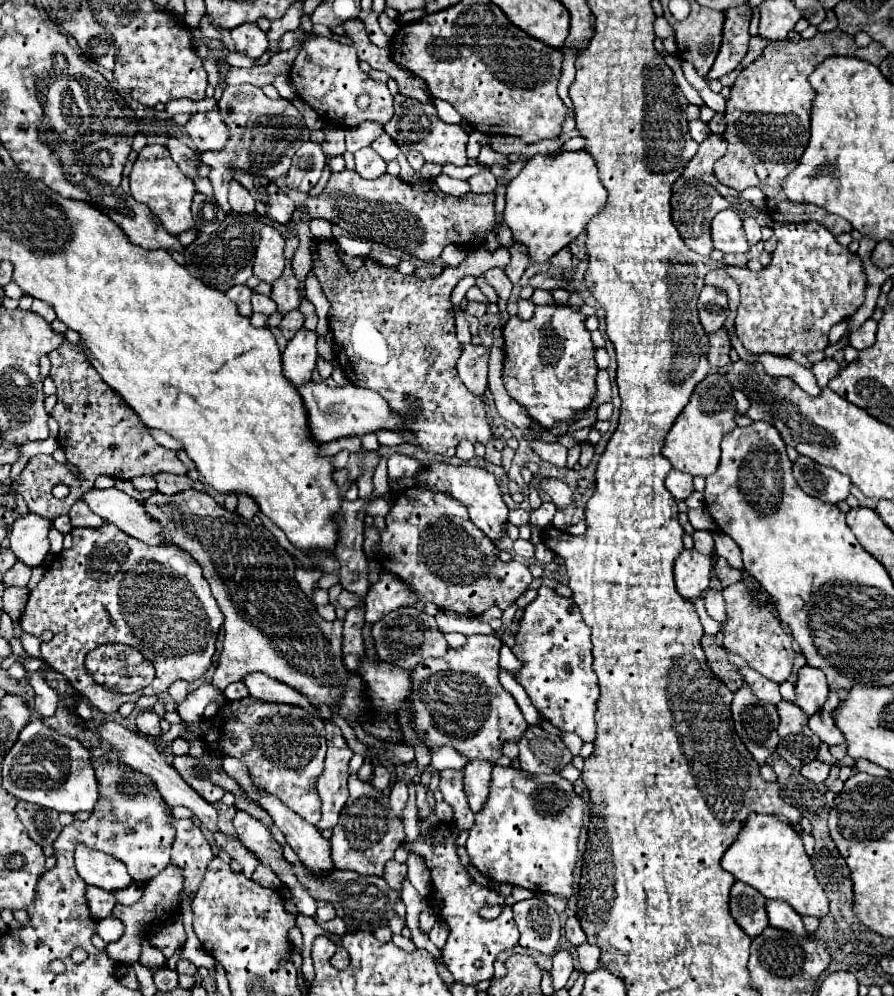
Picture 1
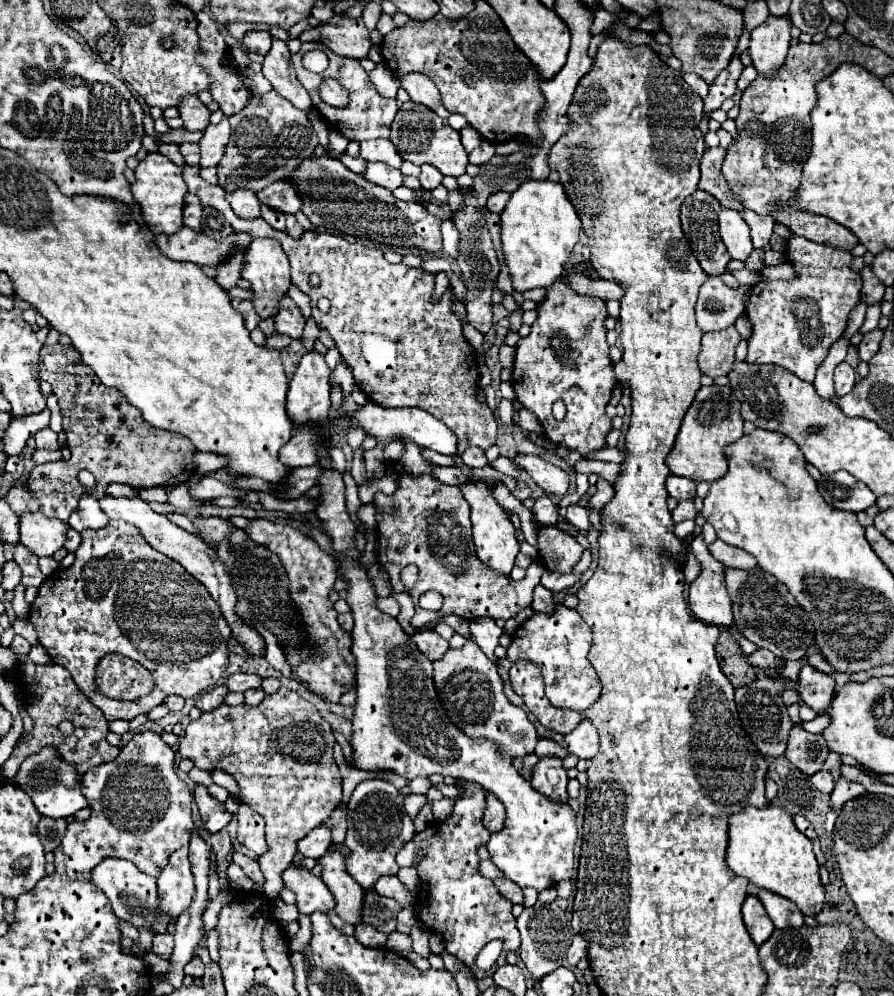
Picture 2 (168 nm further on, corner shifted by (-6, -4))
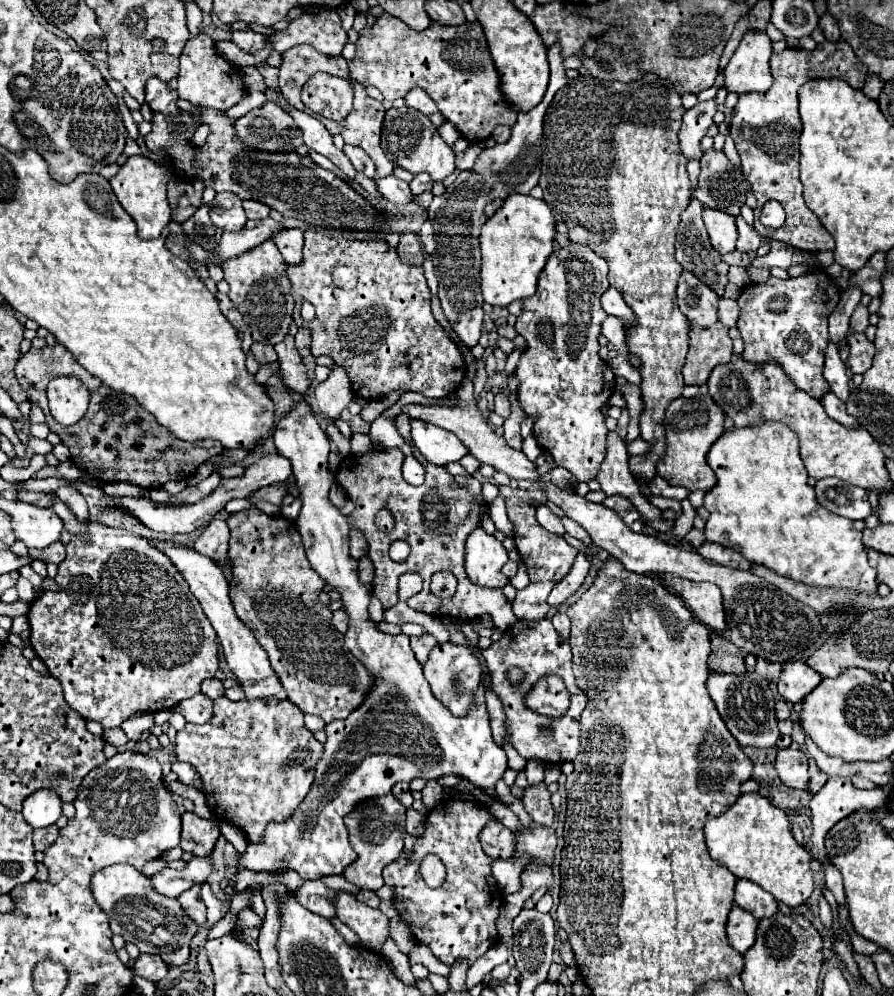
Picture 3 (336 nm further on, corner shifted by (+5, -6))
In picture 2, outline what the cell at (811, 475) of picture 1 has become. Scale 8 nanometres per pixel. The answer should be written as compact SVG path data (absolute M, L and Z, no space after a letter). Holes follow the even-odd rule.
M843 470L831 476L821 476L817 488L825 502L837 510L859 512L867 510L877 500L877 496L861 480Z

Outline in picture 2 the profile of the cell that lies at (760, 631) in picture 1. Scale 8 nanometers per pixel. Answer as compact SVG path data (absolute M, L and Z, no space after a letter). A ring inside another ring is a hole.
M757 648L753 654L745 654L743 658L747 660L747 664L751 664L755 668L761 668L761 670L781 670L785 666L783 658L775 656L769 650L763 650L763 648Z

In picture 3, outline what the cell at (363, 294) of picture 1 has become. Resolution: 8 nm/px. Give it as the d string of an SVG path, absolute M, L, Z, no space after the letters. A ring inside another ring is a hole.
M306 230L304 232L304 262L298 264L298 268L290 268L288 266L288 278L292 282L292 292L294 292L294 300L296 300L296 308L294 308L294 322L296 326L306 326L312 332L312 356L330 356L338 366L342 366L352 382L352 390L354 396L362 398L362 400L378 400L386 394L390 394L392 390L412 390L412 392L420 392L428 398L446 398L450 396L462 382L464 378L464 358L460 354L460 350L456 348L456 344L446 336L446 332L442 330L442 326L434 320L432 310L430 310L430 290L426 286L426 278L424 278L424 270L422 266L414 266L404 262L396 248L390 248L388 242L384 238L372 238L372 240L356 240L356 238L346 238L346 236L324 236L320 232L314 230ZM304 302L310 302L316 310L314 320L304 322L300 316L300 308Z

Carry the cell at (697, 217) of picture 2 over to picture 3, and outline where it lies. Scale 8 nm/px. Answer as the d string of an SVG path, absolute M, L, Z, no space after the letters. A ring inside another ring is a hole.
M692 198L690 206L680 216L678 236L676 236L676 260L682 264L684 270L694 272L706 286L710 286L718 296L724 294L724 288L728 284L728 264L722 260L722 256L712 248L708 240L708 232L702 222L702 204L698 204L696 198Z

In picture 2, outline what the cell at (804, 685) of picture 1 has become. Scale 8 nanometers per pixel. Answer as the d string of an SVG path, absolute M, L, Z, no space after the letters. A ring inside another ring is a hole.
M805 664L799 674L799 696L801 700L815 710L817 714L825 712L833 700L833 686L835 680L819 670L813 670L813 666Z

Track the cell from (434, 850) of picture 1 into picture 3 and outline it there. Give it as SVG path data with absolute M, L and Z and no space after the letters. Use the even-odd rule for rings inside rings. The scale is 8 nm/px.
M450 798L448 802L452 802L450 808L430 812L428 818L432 818L432 814L434 814L436 820L426 822L424 836L416 838L414 858L406 860L406 856L402 856L402 860L396 860L394 864L384 868L384 882L386 882L386 886L394 888L392 904L398 910L398 914L402 916L402 920L410 926L414 938L420 944L426 944L440 962L452 966L460 958L474 962L476 958L480 958L488 948L492 948L498 942L496 918L498 918L498 908L504 902L504 896L502 896L502 890L496 886L496 880L492 876L492 868L490 868L492 860L484 854L484 850L480 846L480 838L478 838L482 828L488 822L494 822L496 818L490 814L490 810L486 806L482 806L482 804L476 806L474 802L468 802L464 798ZM426 854L436 854L446 866L446 880L438 888L428 888L420 876L418 866Z

